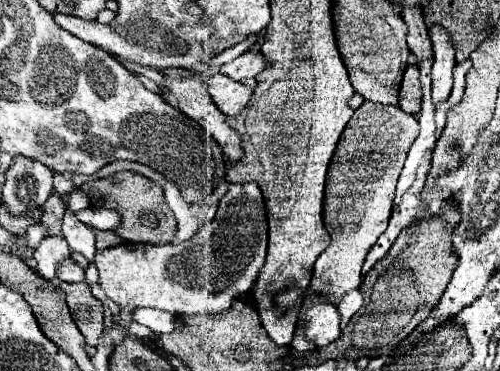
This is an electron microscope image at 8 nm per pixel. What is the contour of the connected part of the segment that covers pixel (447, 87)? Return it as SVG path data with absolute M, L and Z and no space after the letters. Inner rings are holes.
M442 27L430 29L430 39L434 45L434 65L432 65L432 103L438 109L448 101L452 91L452 69L454 69L454 49L450 45L448 33Z

